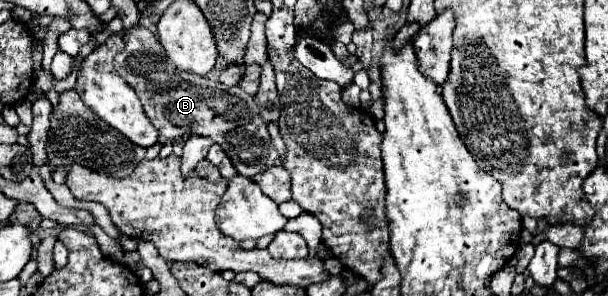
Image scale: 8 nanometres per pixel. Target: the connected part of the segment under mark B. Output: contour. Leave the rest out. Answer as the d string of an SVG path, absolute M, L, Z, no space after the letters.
M135 26L135 30L123 28L121 34L125 48L113 58L115 70L137 92L147 118L165 140L203 134L217 142L231 158L235 170L247 178L281 164L253 96L239 86L223 86L221 82L177 70L167 60L157 36L143 26Z

